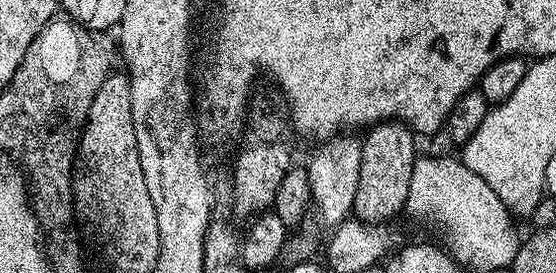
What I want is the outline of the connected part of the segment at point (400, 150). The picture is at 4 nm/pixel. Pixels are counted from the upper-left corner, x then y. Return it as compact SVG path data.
M388 122L372 127L366 133L367 137L362 137L361 143L361 178L357 178L357 198L353 198L354 219L366 222L388 222L400 211L406 209L409 198L410 183L413 177L413 168L417 159L415 152L416 133L412 132L406 124L398 122Z

